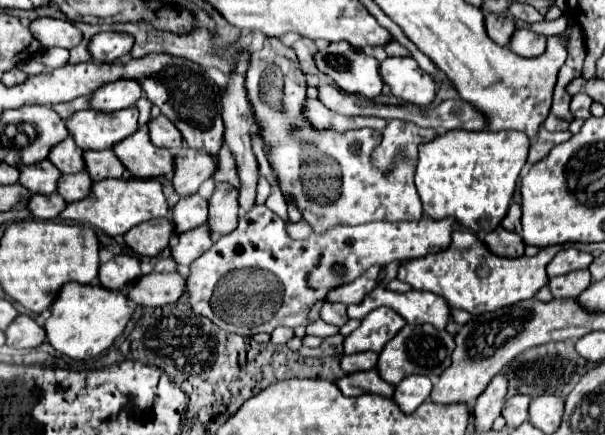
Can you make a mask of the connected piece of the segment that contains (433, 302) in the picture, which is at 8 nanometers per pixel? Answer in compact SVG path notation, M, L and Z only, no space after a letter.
M376 286L370 294L364 296L360 304L348 306L348 318L362 320L368 312L380 306L392 308L408 324L432 324L438 330L444 330L450 320L450 306L444 302L444 298L420 290L410 290L400 294L384 286Z

